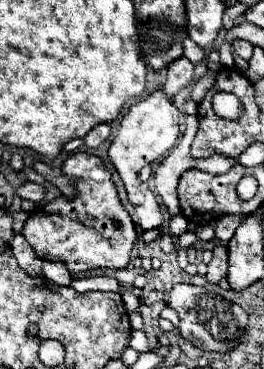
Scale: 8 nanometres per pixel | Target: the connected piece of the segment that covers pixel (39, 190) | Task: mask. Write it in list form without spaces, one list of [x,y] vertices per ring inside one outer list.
[[[25,182],[25,184],[21,184],[21,186],[17,188],[17,194],[19,194],[21,198],[39,202],[39,200],[43,200],[45,190],[43,190],[43,186],[39,186],[39,184],[35,184],[35,182]]]

